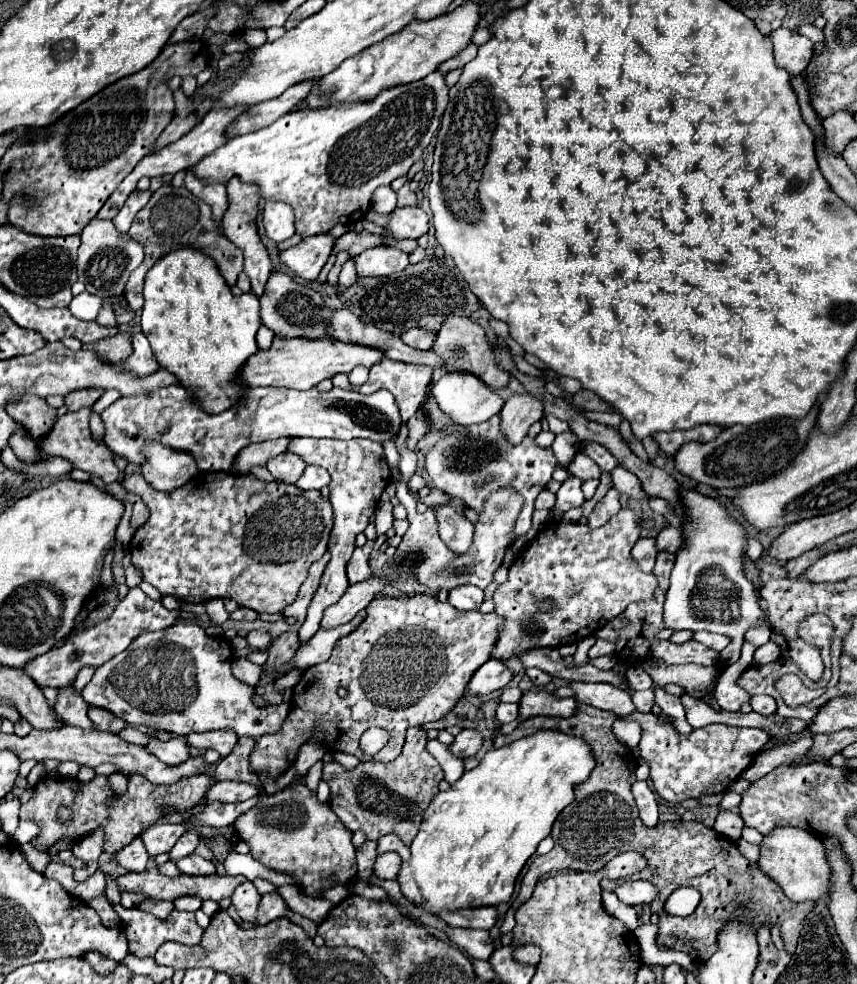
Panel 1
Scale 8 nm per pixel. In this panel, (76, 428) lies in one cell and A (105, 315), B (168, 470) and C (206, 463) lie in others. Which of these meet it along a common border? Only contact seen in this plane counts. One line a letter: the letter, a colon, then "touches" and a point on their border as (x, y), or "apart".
A: apart
B: apart
C: touches (107, 447)

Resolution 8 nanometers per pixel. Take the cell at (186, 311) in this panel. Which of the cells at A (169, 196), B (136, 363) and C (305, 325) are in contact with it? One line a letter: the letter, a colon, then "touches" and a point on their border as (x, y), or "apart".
A: touches (181, 248)
B: touches (151, 348)
C: touches (260, 311)

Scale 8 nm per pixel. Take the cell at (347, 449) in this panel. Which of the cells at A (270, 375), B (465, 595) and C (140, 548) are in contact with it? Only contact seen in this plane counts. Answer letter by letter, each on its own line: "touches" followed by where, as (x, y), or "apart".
A: apart
B: apart
C: touches (332, 522)

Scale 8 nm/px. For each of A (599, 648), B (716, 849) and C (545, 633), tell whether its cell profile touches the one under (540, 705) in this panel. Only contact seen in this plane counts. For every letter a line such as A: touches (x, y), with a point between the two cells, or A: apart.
A: apart
B: touches (552, 716)
C: apart

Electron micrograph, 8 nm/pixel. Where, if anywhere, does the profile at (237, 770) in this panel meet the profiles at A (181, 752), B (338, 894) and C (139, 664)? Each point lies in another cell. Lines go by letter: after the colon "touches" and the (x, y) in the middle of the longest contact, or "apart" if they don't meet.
A: apart
B: apart
C: touches (246, 735)

